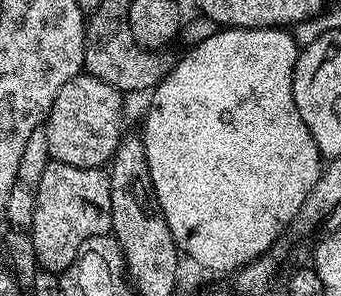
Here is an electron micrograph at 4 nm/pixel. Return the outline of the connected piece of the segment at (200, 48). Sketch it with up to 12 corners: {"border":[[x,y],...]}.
{"border":[[222,28],[140,137],[174,242],[237,272],[324,159],[289,29]]}

